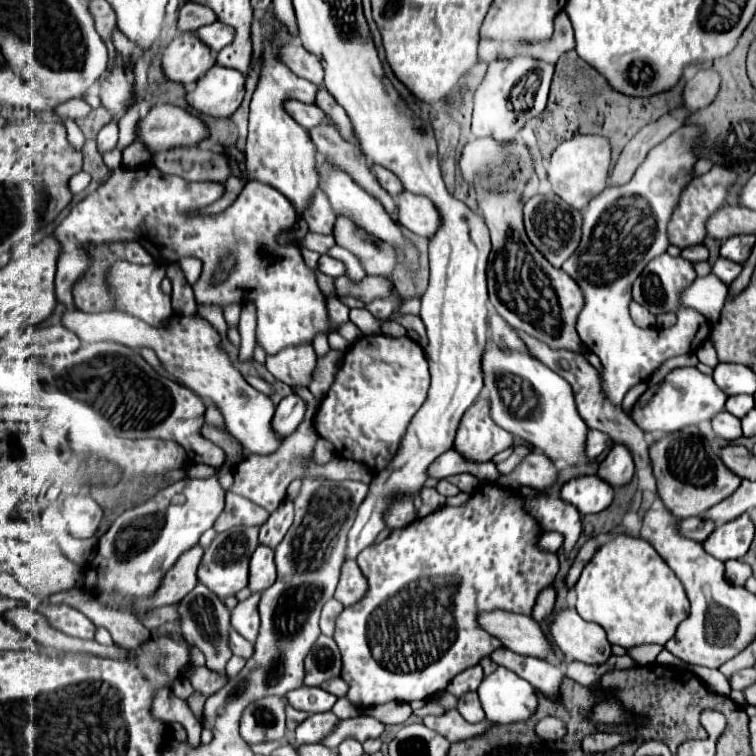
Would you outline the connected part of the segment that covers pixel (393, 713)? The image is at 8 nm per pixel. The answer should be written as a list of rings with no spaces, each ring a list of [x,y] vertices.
[[[388,702],[384,706],[372,706],[364,710],[366,716],[372,716],[376,720],[380,720],[382,724],[402,724],[408,720],[408,716],[412,714],[410,706],[404,702]]]

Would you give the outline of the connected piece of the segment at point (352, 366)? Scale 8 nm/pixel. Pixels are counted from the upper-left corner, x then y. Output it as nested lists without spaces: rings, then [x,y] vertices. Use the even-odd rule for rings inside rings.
[[[384,334],[362,336],[344,354],[336,382],[316,412],[316,432],[334,444],[340,458],[364,462],[372,472],[380,472],[396,454],[408,422],[424,404],[428,386],[428,360],[414,340]]]

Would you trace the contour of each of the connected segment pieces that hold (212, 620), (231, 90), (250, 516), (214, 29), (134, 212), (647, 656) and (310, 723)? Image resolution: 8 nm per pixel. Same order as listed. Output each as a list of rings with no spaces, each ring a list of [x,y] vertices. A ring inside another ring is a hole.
[[[198,584],[184,602],[180,602],[180,618],[182,618],[182,632],[190,646],[196,646],[206,656],[206,666],[216,674],[226,674],[224,666],[230,660],[232,652],[228,650],[228,630],[230,630],[230,612],[216,594],[212,594],[204,584]]]
[[[214,66],[206,78],[200,78],[196,88],[186,94],[186,100],[202,114],[216,118],[232,116],[244,98],[244,84],[246,78],[242,72]]]
[[[228,492],[226,506],[216,520],[214,530],[226,532],[234,526],[260,526],[260,522],[264,522],[264,518],[268,518],[268,512],[264,508],[252,504],[250,500],[246,500],[242,496]]]
[[[214,22],[214,24],[202,26],[200,30],[196,30],[196,34],[200,36],[200,40],[204,44],[210,46],[210,50],[220,52],[224,46],[234,42],[236,30],[232,26],[228,26],[228,24],[224,24],[224,22]]]
[[[154,166],[116,170],[106,184],[78,202],[52,232],[60,244],[56,272],[57,300],[72,304],[70,288],[88,268],[88,254],[80,250],[82,244],[136,240],[162,262],[172,262],[182,256],[202,260],[202,274],[192,285],[198,304],[224,308],[230,304],[252,302],[256,306],[258,324],[253,358],[258,363],[265,365],[266,356],[274,356],[284,346],[312,342],[318,330],[328,330],[328,314],[324,314],[326,298],[316,284],[314,272],[304,264],[298,246],[278,242],[278,236],[290,232],[296,224],[296,208],[276,188],[250,180],[226,212],[204,218],[189,216],[190,212],[201,210],[220,199],[224,190],[224,184],[186,182],[176,176],[160,174]],[[224,246],[236,246],[240,266],[236,266],[232,282],[226,282],[224,286],[208,286],[212,266],[216,266],[216,258],[220,258],[220,250],[224,250]]]
[[[647,644],[636,646],[636,648],[628,648],[628,656],[636,662],[636,664],[652,664],[656,662],[656,656],[664,650],[664,646],[658,644]]]
[[[332,712],[308,716],[308,718],[296,728],[294,746],[300,748],[302,744],[320,742],[322,738],[326,738],[326,736],[332,732],[332,728],[334,728],[336,724],[338,724],[338,718],[336,718]]]

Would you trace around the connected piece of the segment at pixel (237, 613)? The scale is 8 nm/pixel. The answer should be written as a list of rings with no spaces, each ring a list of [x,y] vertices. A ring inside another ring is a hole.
[[[260,592],[252,594],[244,602],[238,602],[238,606],[232,610],[232,628],[240,636],[244,636],[248,642],[254,642],[258,636],[258,630],[260,630],[258,602],[260,602]]]

